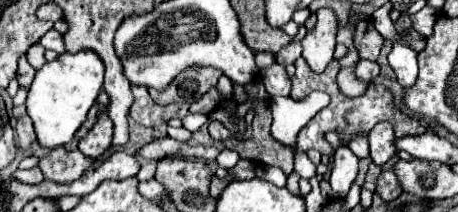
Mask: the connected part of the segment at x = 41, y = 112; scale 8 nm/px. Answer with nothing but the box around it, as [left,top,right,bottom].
[27,50,105,148]

